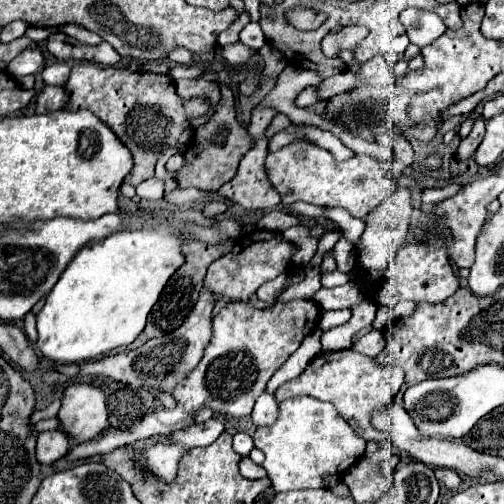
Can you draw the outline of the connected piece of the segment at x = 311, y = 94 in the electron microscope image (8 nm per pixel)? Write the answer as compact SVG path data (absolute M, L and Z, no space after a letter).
M314 86L307 87L297 97L296 104L299 107L309 107L320 102L319 93Z

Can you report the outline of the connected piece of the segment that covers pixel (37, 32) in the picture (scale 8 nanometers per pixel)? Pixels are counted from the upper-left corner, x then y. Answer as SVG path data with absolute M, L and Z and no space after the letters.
M29 26L25 35L31 38L34 42L39 43L45 41L53 32L57 32L58 28L36 28Z

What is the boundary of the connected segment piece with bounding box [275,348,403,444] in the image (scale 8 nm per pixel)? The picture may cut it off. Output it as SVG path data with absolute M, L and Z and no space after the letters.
M349 348L349 350L339 350L339 352L321 352L305 368L305 372L301 376L283 384L275 392L275 400L277 400L277 404L281 404L287 398L311 396L321 402L331 402L335 406L335 410L341 414L341 418L345 418L347 422L355 422L363 430L363 438L367 442L373 440L373 442L381 444L381 442L389 440L389 436L373 430L373 426L369 422L369 414L373 408L387 406L387 402L391 402L395 398L401 384L403 384L403 370L401 368L379 364L375 358L369 358L369 356L359 354Z

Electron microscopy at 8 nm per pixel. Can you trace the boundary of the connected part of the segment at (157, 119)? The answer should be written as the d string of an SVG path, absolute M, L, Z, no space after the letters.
M81 62L71 68L69 80L63 84L69 94L65 110L91 110L103 124L107 124L117 138L133 154L133 170L125 178L125 184L139 186L143 180L153 178L157 154L167 148L177 148L179 154L185 154L187 144L179 144L181 134L191 126L191 120L205 116L211 110L209 98L191 98L183 100L169 76L159 74L141 74L123 66L101 66L91 62Z

